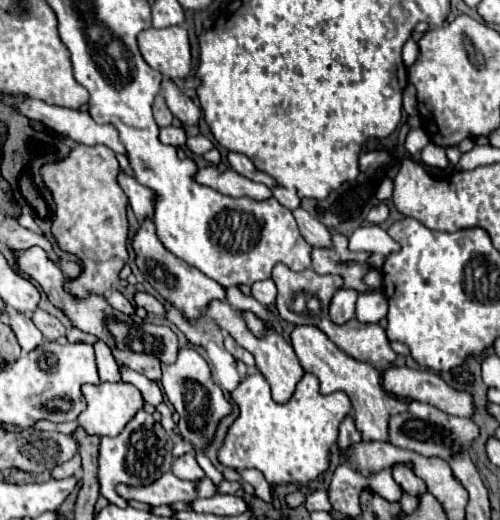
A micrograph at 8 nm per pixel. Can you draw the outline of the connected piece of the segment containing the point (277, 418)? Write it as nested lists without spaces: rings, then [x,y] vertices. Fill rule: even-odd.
[[[261,373],[247,375],[231,393],[231,399],[239,407],[239,417],[219,449],[219,459],[225,467],[237,471],[259,469],[273,489],[279,485],[307,483],[327,471],[327,455],[337,441],[337,427],[345,415],[351,415],[349,397],[345,393],[321,395],[317,377],[311,373],[305,373],[299,381],[287,405],[279,405],[271,399],[269,383]]]

